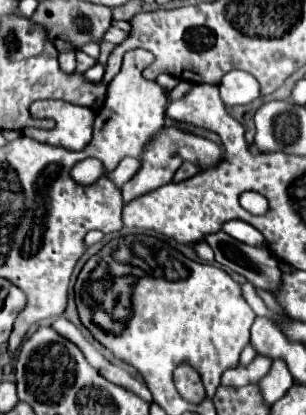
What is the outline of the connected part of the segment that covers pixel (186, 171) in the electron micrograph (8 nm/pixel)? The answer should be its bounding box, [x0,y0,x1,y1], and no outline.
[174,162,200,182]

